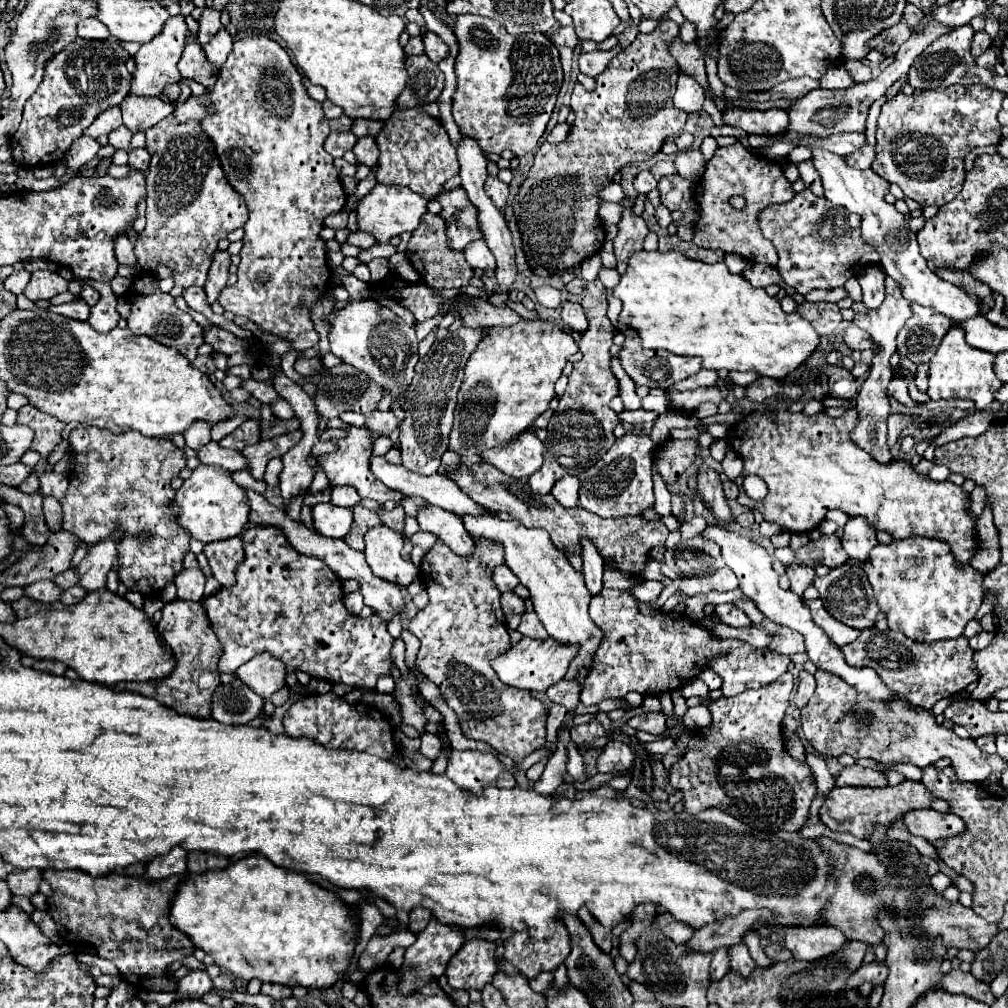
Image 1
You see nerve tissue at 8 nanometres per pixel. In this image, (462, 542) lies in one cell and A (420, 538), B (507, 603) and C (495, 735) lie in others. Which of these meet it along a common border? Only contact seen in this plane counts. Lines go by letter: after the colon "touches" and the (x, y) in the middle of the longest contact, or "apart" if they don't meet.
A: touches (431, 533)
B: apart
C: touches (455, 552)

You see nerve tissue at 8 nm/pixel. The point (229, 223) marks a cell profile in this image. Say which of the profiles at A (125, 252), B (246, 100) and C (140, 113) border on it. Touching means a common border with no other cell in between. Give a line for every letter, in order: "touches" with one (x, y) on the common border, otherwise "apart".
A: touches (134, 254)
B: touches (219, 161)
C: touches (158, 121)

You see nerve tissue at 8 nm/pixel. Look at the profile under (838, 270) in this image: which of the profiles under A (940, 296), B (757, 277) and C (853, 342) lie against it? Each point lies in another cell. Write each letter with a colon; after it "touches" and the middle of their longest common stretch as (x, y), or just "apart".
A: touches (860, 227)
B: touches (778, 272)
C: apart

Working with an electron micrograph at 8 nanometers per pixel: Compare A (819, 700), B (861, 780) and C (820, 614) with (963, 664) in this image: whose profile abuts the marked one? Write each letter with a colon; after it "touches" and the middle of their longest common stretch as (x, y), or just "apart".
A: touches (912, 703)
B: apart
C: touches (852, 641)

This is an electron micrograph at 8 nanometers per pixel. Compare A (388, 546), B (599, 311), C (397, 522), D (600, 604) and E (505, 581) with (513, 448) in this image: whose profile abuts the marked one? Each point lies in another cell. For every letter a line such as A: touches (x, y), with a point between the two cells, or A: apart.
A: apart
B: touches (542, 461)
C: apart
D: apart
E: apart

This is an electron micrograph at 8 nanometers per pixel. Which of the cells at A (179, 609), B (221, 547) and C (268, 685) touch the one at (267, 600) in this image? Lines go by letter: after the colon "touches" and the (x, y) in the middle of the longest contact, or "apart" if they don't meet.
A: touches (214, 634)
B: touches (238, 565)
C: touches (272, 656)

